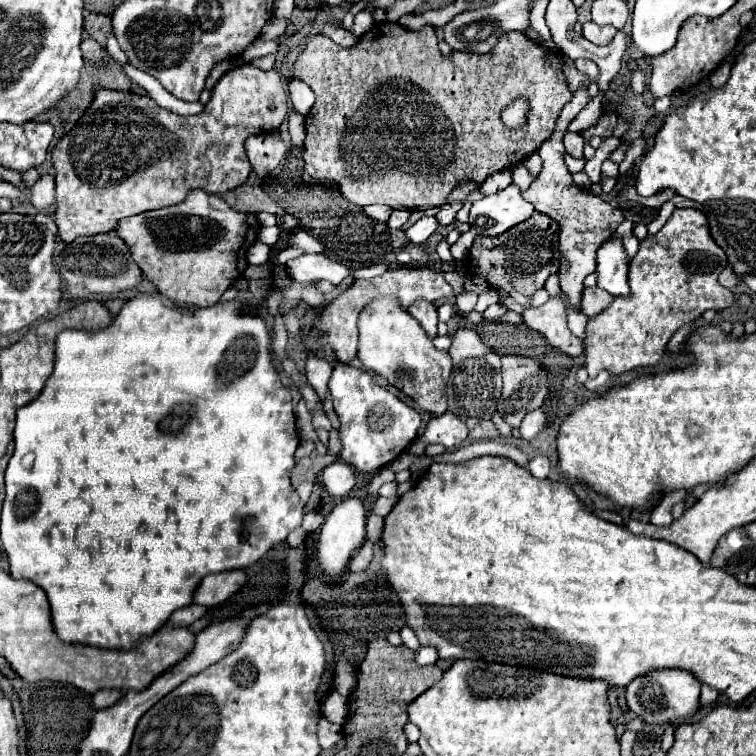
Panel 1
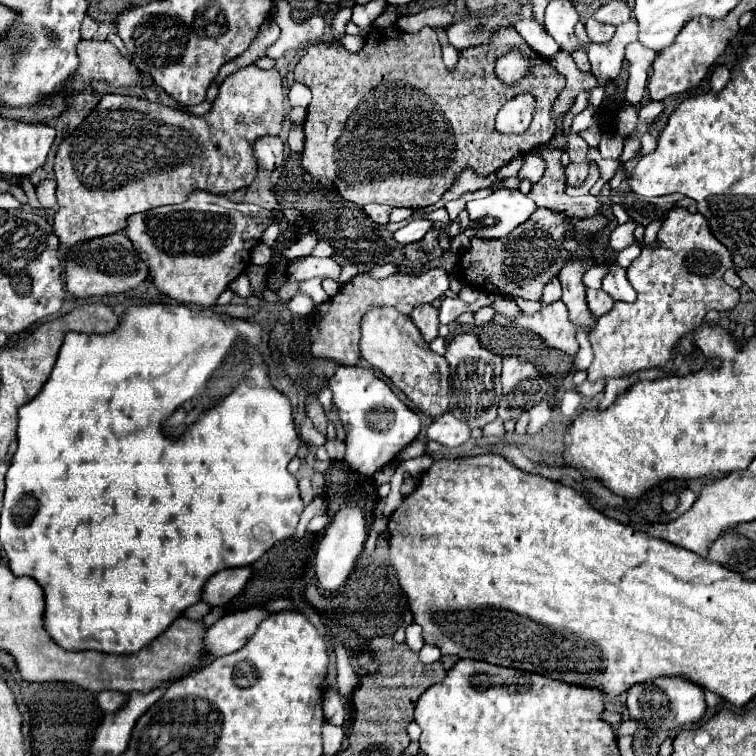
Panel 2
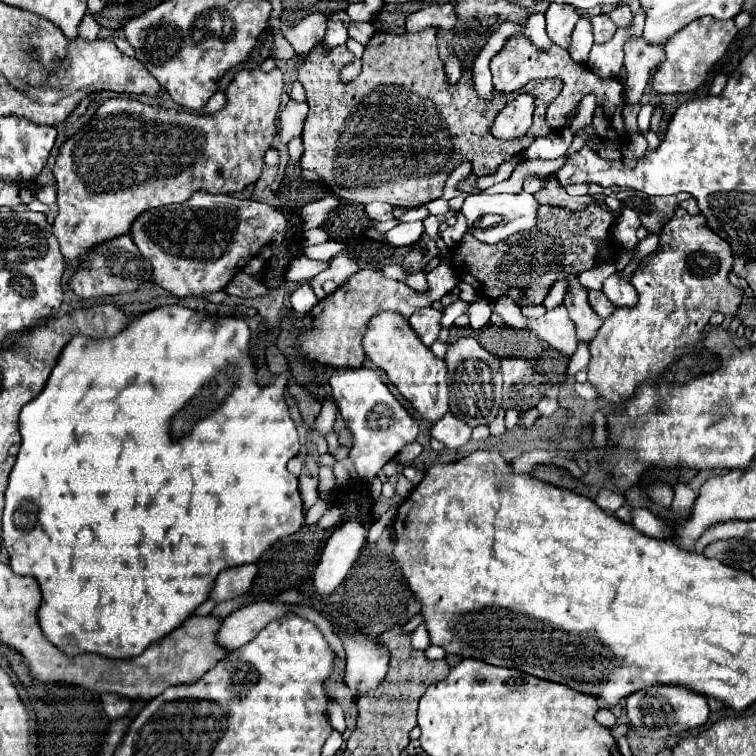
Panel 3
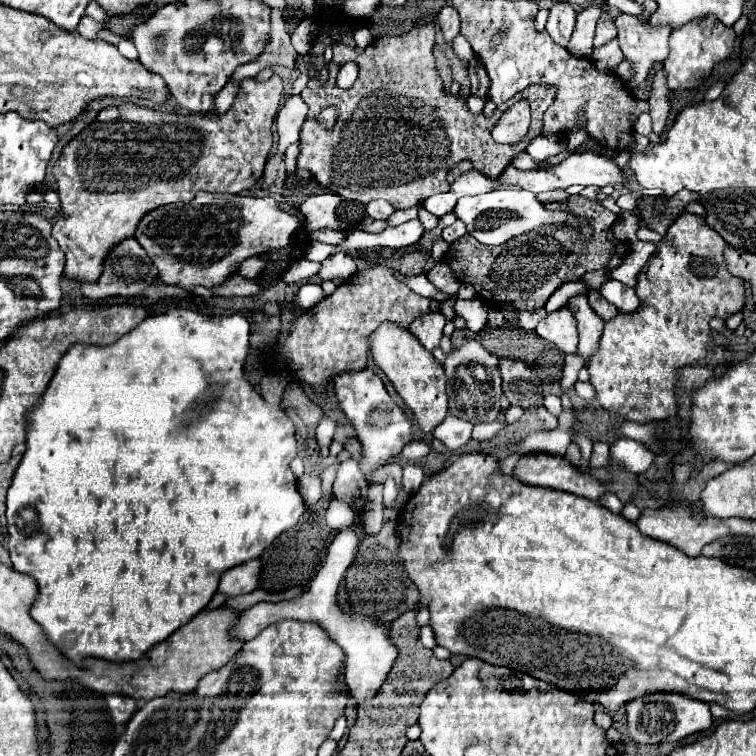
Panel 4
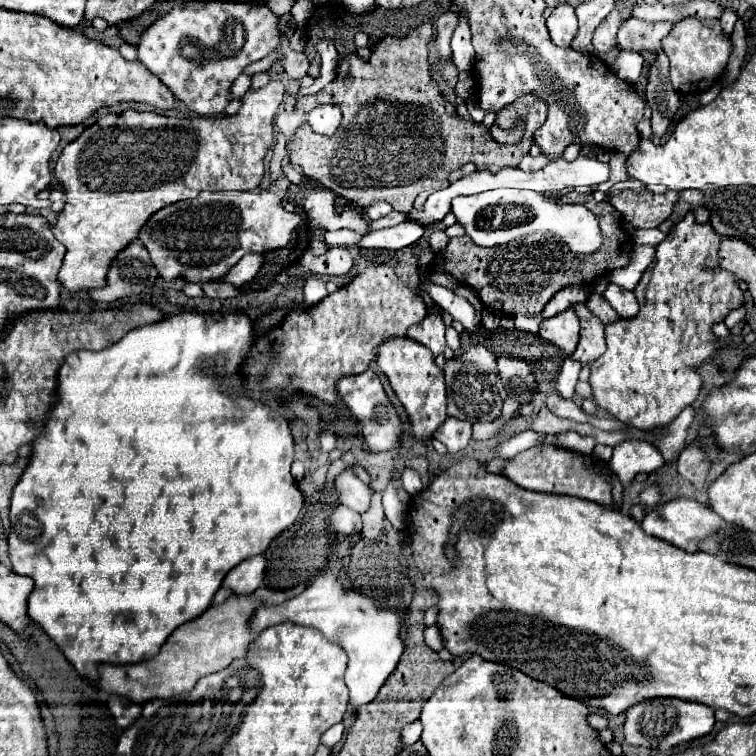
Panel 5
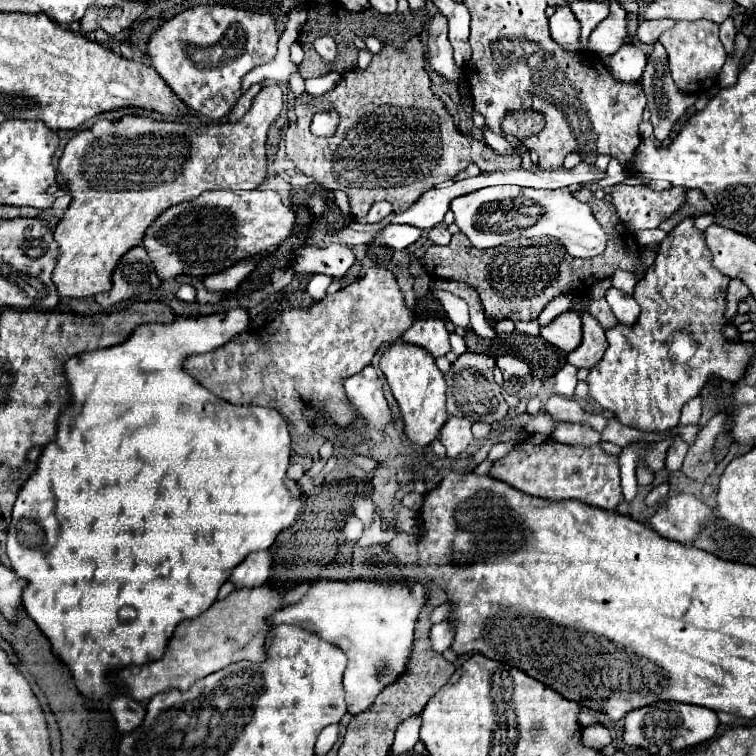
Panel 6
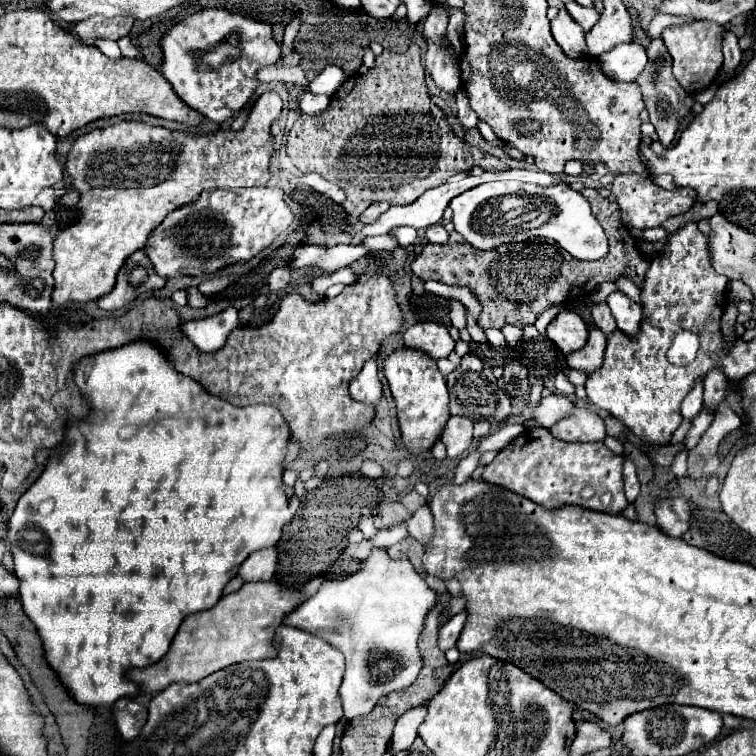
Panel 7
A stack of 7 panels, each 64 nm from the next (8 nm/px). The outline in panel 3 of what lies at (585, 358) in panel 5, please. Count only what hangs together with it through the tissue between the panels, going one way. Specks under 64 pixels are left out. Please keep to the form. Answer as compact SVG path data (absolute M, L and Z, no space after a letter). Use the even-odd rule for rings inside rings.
M566 276L566 282L568 282L568 292L564 296L564 306L568 308L570 320L576 324L578 340L590 342L592 336L598 332L602 318L596 316L596 312L592 312L586 288L580 284L578 276Z

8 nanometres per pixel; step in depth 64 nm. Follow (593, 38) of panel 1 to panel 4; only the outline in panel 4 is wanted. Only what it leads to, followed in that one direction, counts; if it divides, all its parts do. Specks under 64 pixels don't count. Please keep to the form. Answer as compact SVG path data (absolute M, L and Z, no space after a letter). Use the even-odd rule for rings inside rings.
M610 14L600 16L598 24L596 24L596 36L594 36L594 46L602 46L606 42L610 42L616 36L616 26L614 26L614 18Z

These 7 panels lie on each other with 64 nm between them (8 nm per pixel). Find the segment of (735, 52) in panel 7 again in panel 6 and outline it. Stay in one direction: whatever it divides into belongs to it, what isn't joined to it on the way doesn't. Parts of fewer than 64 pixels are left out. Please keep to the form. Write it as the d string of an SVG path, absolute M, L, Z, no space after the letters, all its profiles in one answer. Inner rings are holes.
M726 18L726 20L720 24L720 40L722 40L722 44L724 44L724 48L726 48L726 52L728 52L728 54L732 52L734 36L736 36L734 20L732 20L732 18Z

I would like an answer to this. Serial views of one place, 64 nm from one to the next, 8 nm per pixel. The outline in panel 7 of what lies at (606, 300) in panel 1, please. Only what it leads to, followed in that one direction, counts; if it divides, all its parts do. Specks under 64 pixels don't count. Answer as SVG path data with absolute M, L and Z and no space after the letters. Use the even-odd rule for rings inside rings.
M606 302L592 306L592 320L604 334L612 334L616 330L616 320L614 320L610 306Z

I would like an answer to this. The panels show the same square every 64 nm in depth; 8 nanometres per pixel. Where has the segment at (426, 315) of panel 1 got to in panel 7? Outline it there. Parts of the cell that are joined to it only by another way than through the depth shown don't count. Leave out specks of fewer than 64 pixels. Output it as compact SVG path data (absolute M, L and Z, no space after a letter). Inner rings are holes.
M418 322L404 332L404 346L422 350L438 360L446 358L454 350L454 340L446 326L438 322Z

